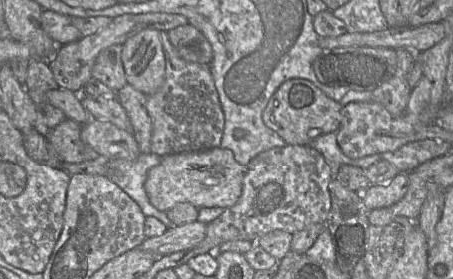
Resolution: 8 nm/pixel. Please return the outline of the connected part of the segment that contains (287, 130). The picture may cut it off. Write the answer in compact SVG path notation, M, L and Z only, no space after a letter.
M293 78L277 88L263 110L262 119L288 145L310 146L317 138L338 131L341 108L339 102L326 96L309 80Z

